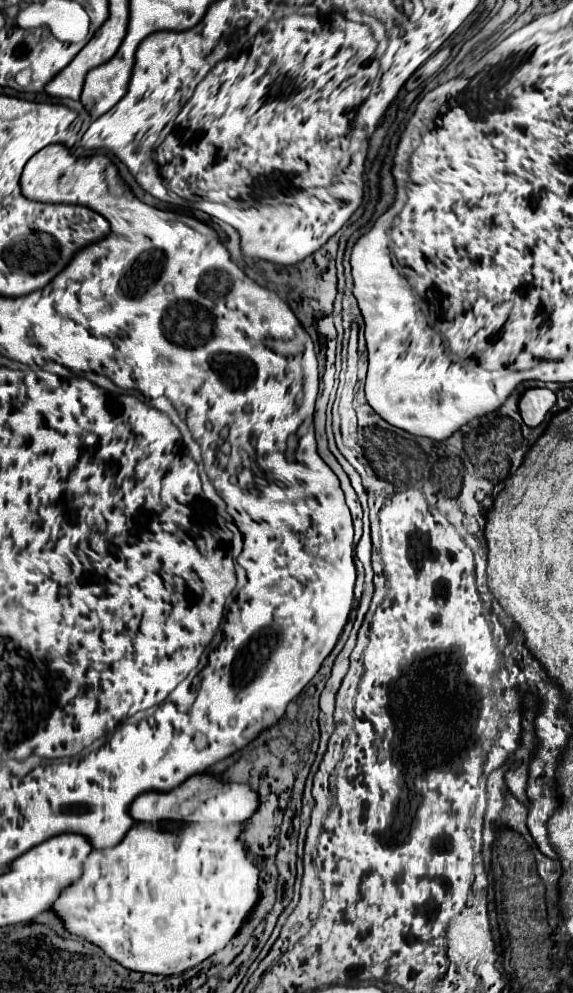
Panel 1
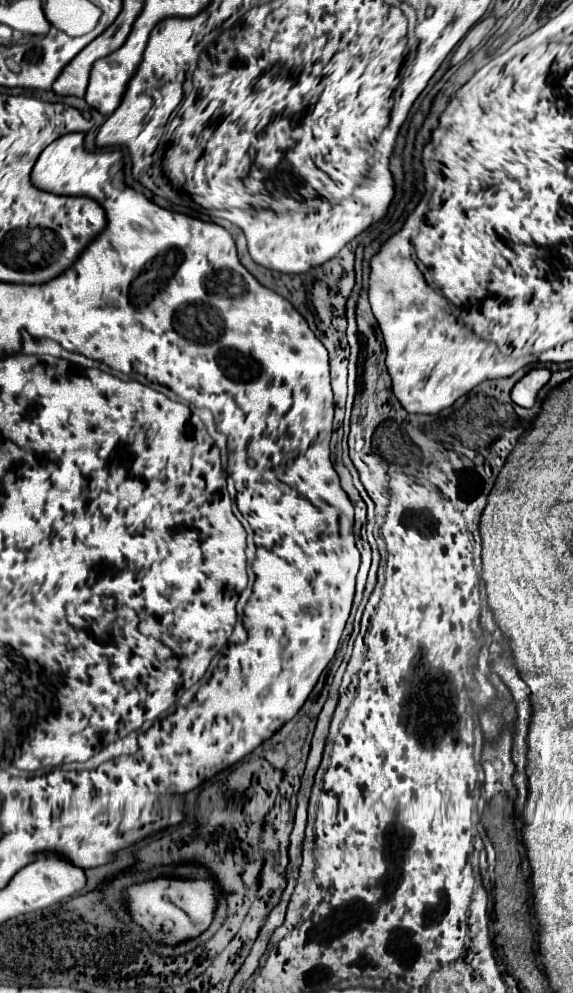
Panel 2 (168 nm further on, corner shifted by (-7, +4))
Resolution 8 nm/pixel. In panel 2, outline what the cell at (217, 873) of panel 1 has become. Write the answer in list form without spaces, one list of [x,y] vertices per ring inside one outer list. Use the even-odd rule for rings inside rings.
[[[211,876],[207,880],[157,878],[139,886],[129,886],[125,896],[129,912],[139,918],[139,924],[148,934],[163,944],[177,944],[209,928],[215,912],[215,890],[219,890],[219,884]]]

